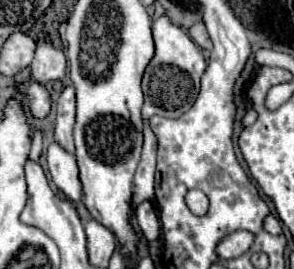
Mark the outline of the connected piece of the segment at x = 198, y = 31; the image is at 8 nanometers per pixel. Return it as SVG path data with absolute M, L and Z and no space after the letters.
M197 21L197 23L189 29L189 35L191 35L191 39L193 39L199 47L211 49L211 39L209 39L209 35L207 35L207 29L205 29L205 23L203 23L203 21Z

